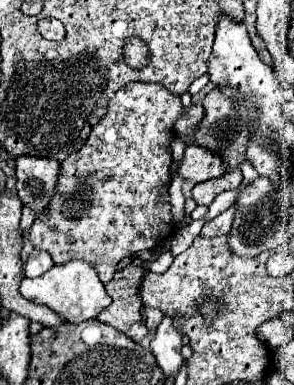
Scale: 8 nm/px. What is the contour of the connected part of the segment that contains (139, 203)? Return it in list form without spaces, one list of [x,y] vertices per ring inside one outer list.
[[[133,82],[121,88],[83,148],[61,162],[57,190],[29,230],[31,244],[49,252],[55,264],[75,258],[91,262],[107,284],[119,260],[165,242],[175,232],[167,190],[173,126],[181,114],[181,98],[159,84]]]

